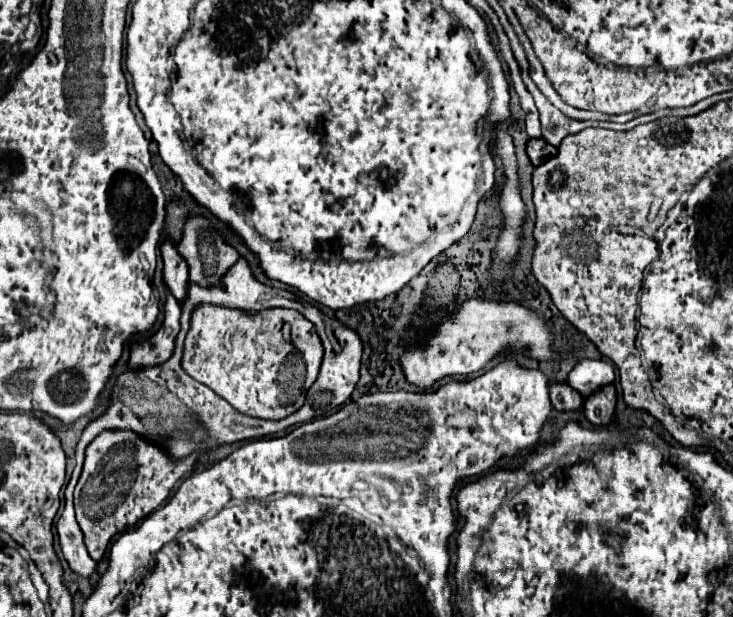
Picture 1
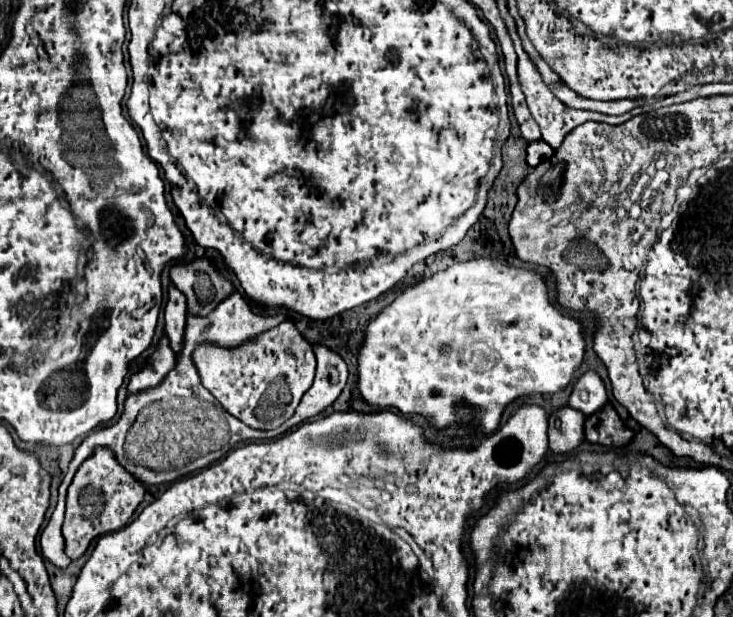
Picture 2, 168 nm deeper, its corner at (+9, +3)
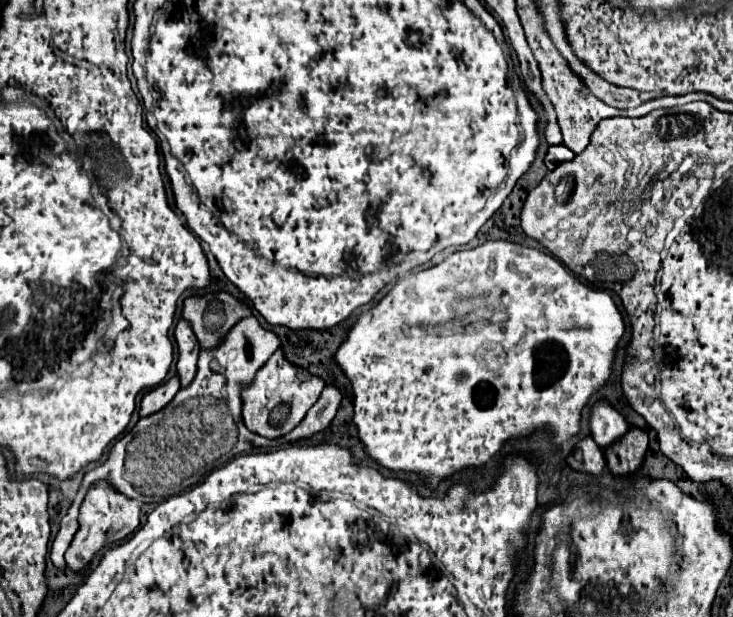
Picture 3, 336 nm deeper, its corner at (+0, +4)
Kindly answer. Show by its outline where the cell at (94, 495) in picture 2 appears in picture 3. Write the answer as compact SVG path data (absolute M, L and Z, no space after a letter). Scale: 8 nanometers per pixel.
M96 481L96 485L92 485L92 489L88 489L86 499L80 507L80 517L78 517L80 527L66 553L68 567L74 571L80 571L82 567L86 567L92 561L92 557L102 547L114 545L122 539L126 539L128 535L132 535L140 525L140 515L142 515L140 501L128 499L122 493L116 493L116 489L112 489L112 485L108 485L108 481Z

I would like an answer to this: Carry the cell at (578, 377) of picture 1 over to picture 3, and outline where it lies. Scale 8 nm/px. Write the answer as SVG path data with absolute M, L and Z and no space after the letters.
M600 399L594 403L590 413L590 431L594 441L604 449L606 445L618 441L628 431L626 419L612 407L608 399Z

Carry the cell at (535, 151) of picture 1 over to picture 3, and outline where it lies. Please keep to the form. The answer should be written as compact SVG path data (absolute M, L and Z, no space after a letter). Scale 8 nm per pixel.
M550 145L548 153L544 157L544 165L552 171L558 163L568 161L568 159L574 159L574 153L568 147L564 147L564 145Z

